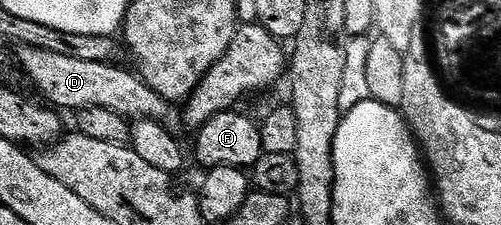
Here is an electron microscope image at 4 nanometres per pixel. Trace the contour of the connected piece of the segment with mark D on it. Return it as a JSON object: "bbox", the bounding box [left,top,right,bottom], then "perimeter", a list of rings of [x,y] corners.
{"bbox":[16,46,183,132],"perimeter":[[[41,46],[16,47],[17,58],[25,69],[33,86],[42,94],[50,107],[58,111],[76,112],[83,108],[109,108],[111,112],[119,112],[119,116],[130,120],[160,122],[172,132],[183,126],[183,114],[174,103],[168,102],[159,92],[155,92],[142,80],[140,74],[132,69],[124,70],[113,62],[96,62],[95,60],[75,60],[75,56],[62,54],[60,49],[44,50]]]}

